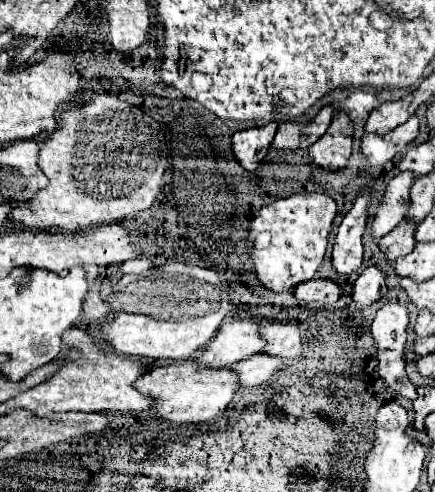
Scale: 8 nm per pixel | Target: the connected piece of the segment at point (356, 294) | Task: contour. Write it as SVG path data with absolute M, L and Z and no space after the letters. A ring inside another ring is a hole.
M371 264L371 266L365 266L361 276L355 280L353 284L353 298L359 306L359 310L367 310L375 300L383 298L387 294L387 274Z

